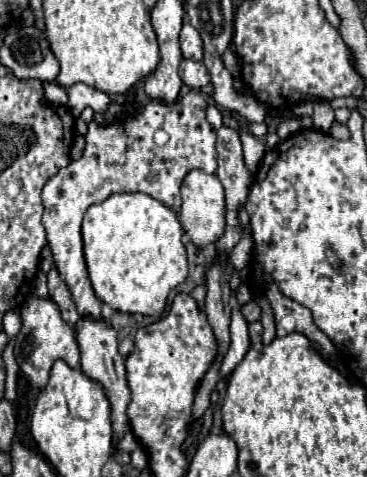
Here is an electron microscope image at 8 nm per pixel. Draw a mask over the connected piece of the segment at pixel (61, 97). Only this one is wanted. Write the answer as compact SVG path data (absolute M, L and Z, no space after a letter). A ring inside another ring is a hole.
M43 82L43 90L45 90L45 98L51 102L51 104L59 104L59 106L65 106L67 104L67 92L63 88L59 88L57 84L47 84Z

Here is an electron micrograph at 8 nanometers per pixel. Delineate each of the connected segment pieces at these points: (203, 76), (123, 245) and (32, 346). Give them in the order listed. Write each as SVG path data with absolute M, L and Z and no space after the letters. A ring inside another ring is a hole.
M181 60L179 76L193 90L199 90L199 88L203 88L203 86L209 84L209 72L207 72L207 68L201 62L195 62L195 60Z
M111 194L101 204L93 204L85 212L81 234L93 292L101 302L109 304L113 310L125 314L159 316L165 310L169 292L187 278L187 254L181 242L183 228L175 212L171 212L165 204L147 194Z
M27 298L25 306L21 308L23 328L13 340L15 358L19 362L21 372L29 378L29 384L33 388L43 390L49 380L49 370L55 360L65 360L71 368L79 368L79 346L73 334L73 328L61 318L61 312L53 300L43 298Z

